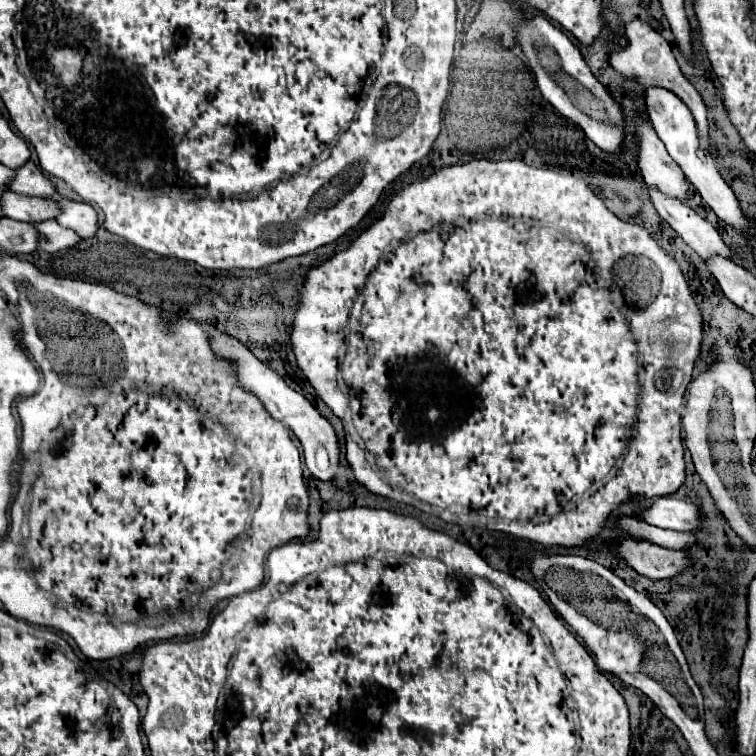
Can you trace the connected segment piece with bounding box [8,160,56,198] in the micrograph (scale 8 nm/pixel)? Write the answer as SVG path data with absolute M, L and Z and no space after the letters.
M32 160L24 162L14 172L16 172L16 176L8 182L8 186L10 186L10 190L16 190L18 194L50 198L56 192L54 186L52 186L52 182L36 168L36 164Z

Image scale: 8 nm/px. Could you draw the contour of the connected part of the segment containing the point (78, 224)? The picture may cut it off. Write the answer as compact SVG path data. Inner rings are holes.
M54 194L54 200L60 206L60 214L56 216L58 224L74 230L82 238L92 238L98 230L98 212L88 202L76 202L66 196Z

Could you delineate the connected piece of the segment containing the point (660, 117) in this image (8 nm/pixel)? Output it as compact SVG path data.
M652 86L646 90L646 108L648 108L648 116L650 116L650 122L658 134L658 138L664 142L668 154L672 156L672 160L682 168L682 172L686 174L688 182L700 192L700 196L704 198L704 202L716 212L716 216L720 220L724 220L726 224L734 226L736 230L740 232L746 232L750 228L754 228L744 212L740 210L738 206L738 200L732 192L732 188L728 186L728 182L718 174L716 170L716 164L714 164L714 158L710 156L708 150L702 150L700 146L700 136L698 136L698 130L696 130L696 120L692 118L692 112L688 110L688 106L684 102L680 102L680 98L676 98L676 94L668 92L666 88L658 88L658 86Z

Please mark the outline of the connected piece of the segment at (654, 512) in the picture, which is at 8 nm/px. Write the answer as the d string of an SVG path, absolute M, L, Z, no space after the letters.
M674 496L658 498L650 508L638 510L636 516L652 526L680 532L688 532L698 526L698 508Z

